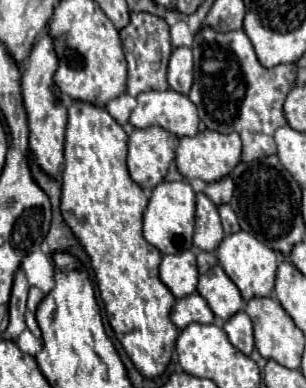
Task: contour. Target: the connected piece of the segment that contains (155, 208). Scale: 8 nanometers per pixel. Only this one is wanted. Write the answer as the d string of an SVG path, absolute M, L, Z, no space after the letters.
M160 182L152 190L152 198L144 212L144 238L156 246L162 254L174 254L192 248L194 234L194 212L196 212L196 192L186 182Z

